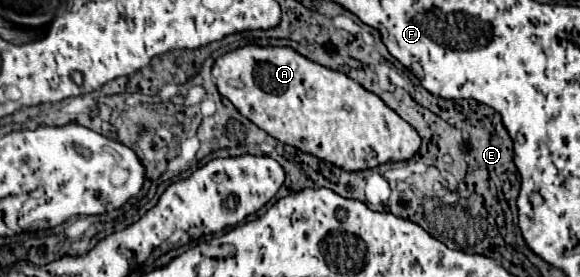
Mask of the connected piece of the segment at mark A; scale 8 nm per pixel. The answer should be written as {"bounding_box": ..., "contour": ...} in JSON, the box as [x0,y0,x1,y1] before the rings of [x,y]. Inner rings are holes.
{"bounding_box":[213,45,421,171],"contour":[[[247,45],[225,53],[213,65],[213,79],[223,97],[227,97],[243,117],[277,141],[297,147],[307,155],[315,155],[343,171],[365,171],[391,161],[409,161],[421,147],[419,133],[389,109],[375,93],[365,91],[347,75],[317,65],[289,47],[257,47]]]}

